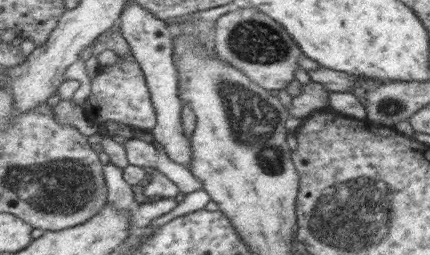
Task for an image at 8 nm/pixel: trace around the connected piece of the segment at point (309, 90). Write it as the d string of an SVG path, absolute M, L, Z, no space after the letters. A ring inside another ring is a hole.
M302 78L300 94L293 97L288 116L305 119L313 112L329 105L329 90L321 83Z

